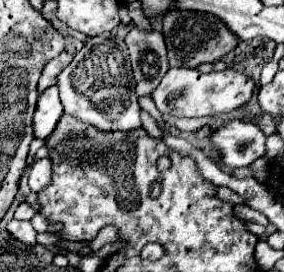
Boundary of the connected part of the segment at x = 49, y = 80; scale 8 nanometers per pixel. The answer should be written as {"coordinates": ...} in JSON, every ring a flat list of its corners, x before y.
{"coordinates":[[61,52,57,58,53,58,45,68,43,68,43,74,41,74,41,78,39,78,39,92,43,92,43,90,47,90,49,86,53,86,55,82,57,82,57,76,61,74,61,70,71,62,71,54,67,54,67,52]]}

